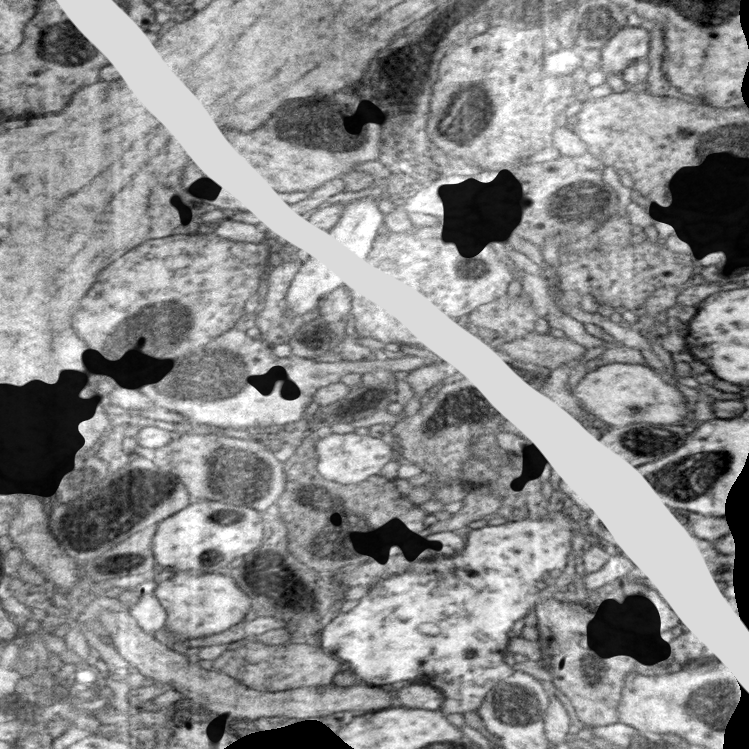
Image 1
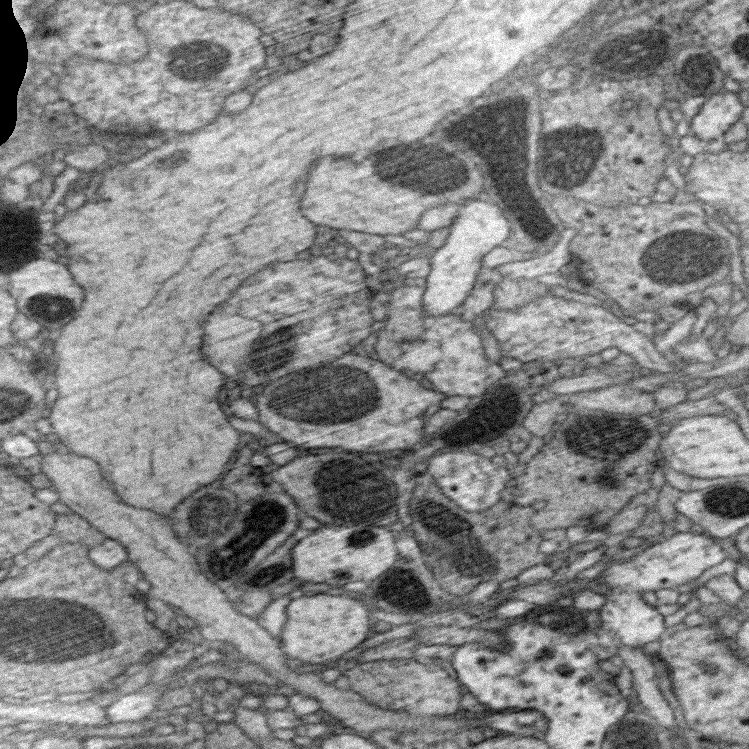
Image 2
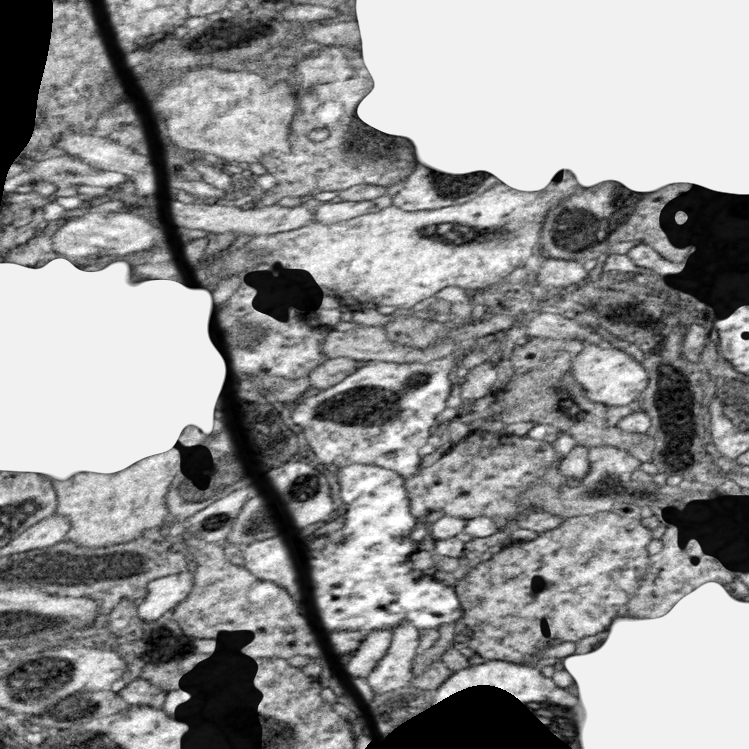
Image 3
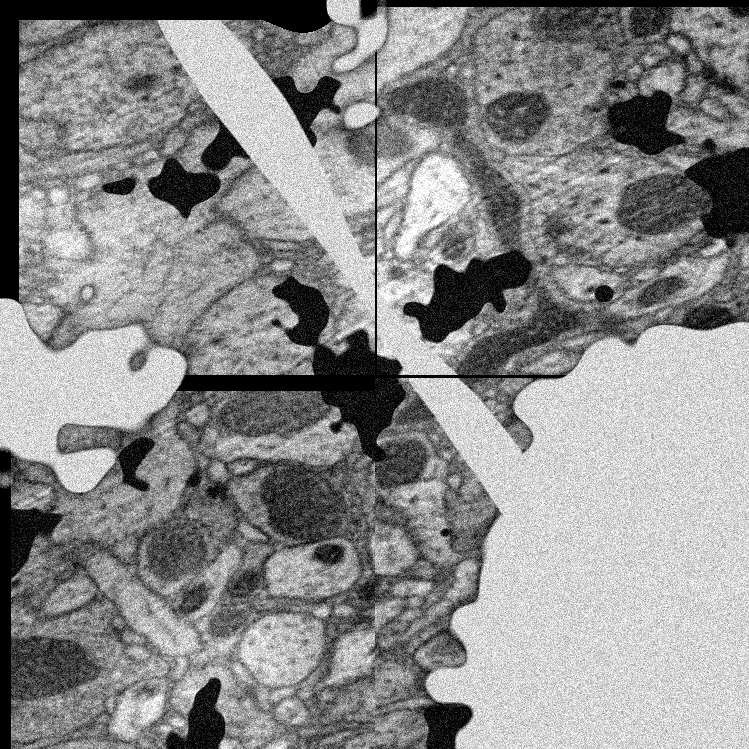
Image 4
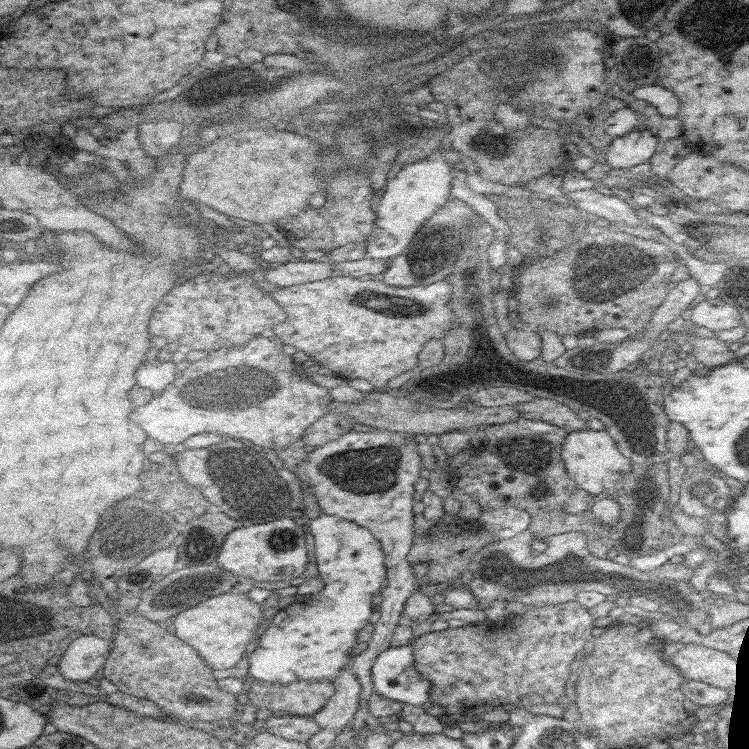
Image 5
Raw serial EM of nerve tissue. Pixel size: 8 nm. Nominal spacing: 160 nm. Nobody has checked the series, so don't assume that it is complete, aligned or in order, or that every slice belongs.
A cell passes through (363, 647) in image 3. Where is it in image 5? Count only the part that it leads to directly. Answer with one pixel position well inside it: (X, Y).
(340, 709)

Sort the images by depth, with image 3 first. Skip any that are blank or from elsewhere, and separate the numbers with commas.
3, 5, 4, 2, 1

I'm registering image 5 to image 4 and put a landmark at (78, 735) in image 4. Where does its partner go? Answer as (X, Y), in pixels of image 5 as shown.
(14, 690)

